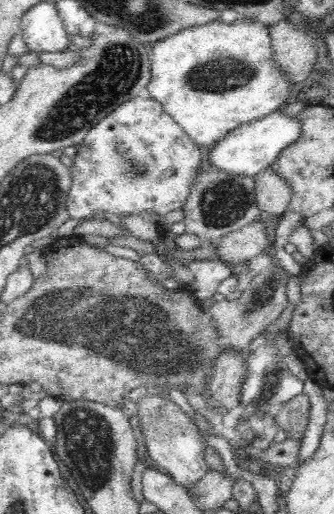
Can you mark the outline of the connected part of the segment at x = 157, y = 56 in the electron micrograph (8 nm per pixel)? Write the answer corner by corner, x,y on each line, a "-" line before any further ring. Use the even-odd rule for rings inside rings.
249,19
235,25
216,21
184,29
151,45
152,78
146,87
149,96
156,100
165,113
170,114
189,138
204,150
227,136
237,126
265,118
286,106
291,93
297,90
297,86
286,79
273,60
269,27

